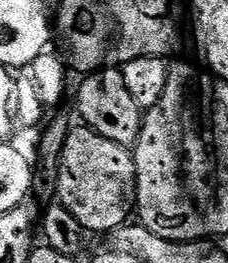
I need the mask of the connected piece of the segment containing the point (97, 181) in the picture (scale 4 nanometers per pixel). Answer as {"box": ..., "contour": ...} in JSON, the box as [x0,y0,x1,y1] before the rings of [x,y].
{"box":[56,127,137,234],"contour":[[[78,127],[70,131],[63,146],[56,199],[75,216],[86,233],[112,234],[130,219],[135,208],[137,171],[133,153],[128,147],[101,137],[89,127]]]}

